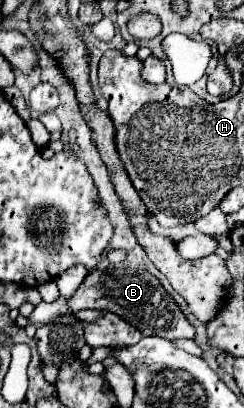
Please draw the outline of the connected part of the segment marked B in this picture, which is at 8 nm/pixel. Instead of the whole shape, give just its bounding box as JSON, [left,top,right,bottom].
[68,269,196,341]

